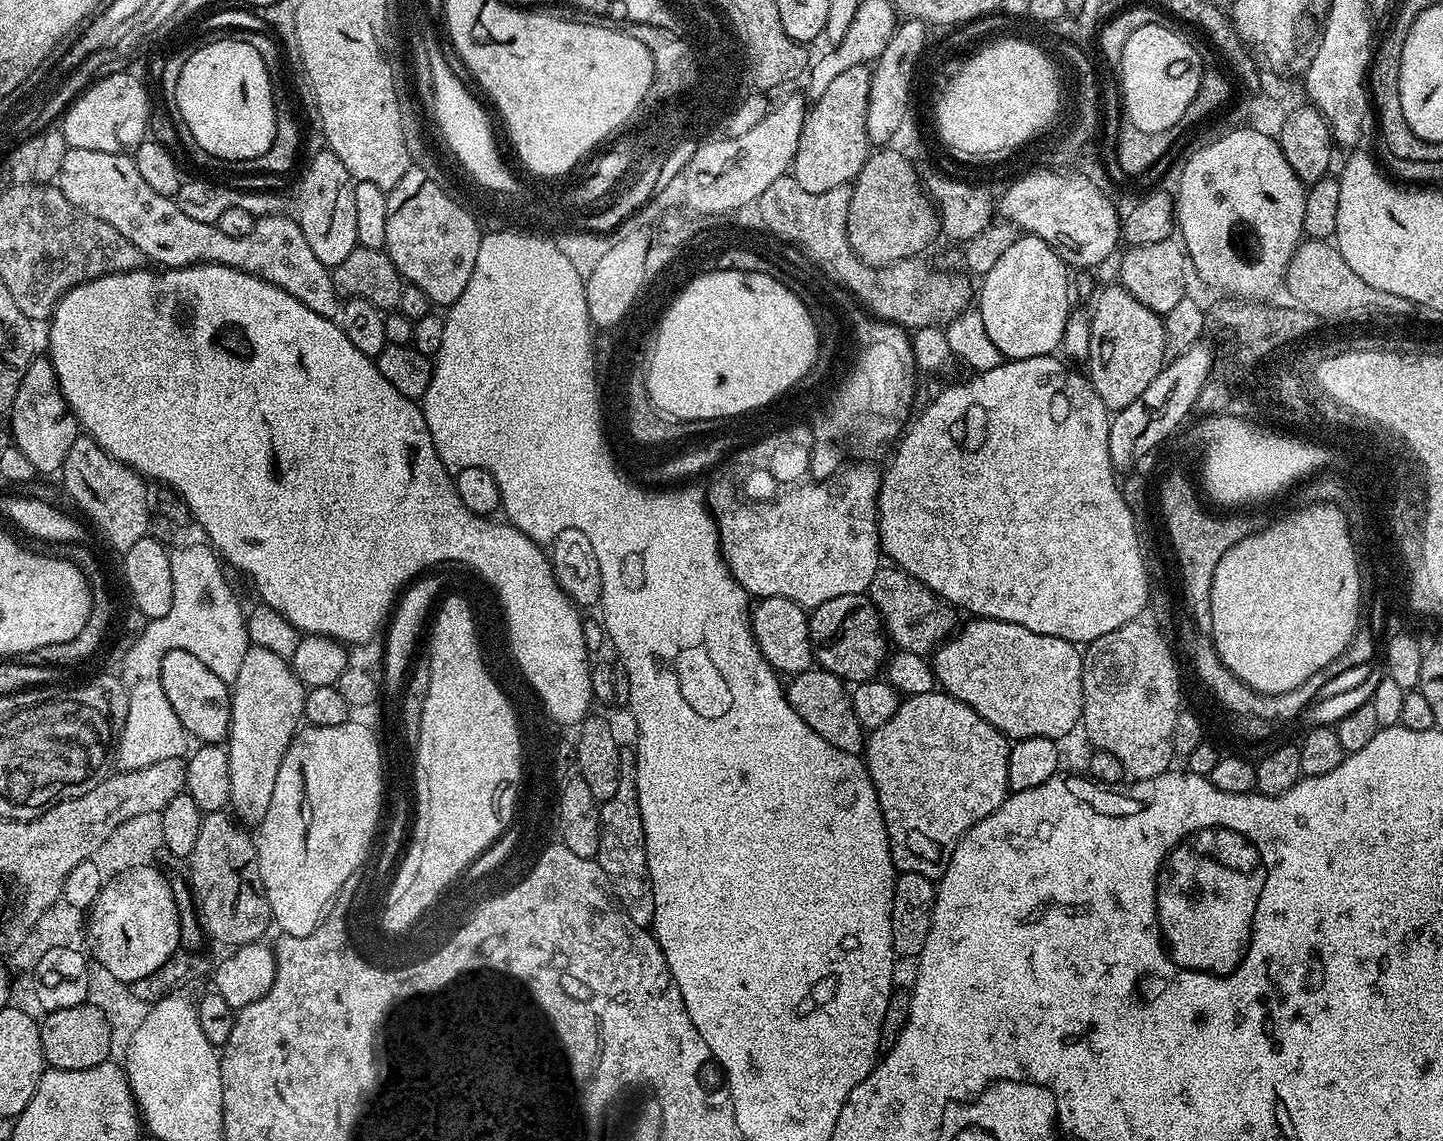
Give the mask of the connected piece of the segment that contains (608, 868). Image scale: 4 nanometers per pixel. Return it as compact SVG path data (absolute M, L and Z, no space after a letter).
M626 754L620 759L618 790L614 790L614 798L600 804L600 845L595 861L605 876L616 880L649 880L650 878L644 849L642 814L634 787L635 778L636 759Z

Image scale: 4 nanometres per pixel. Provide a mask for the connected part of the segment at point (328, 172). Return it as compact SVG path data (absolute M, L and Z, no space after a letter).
M321 150L312 156L296 184L296 212L294 219L300 225L310 250L314 250L318 262L334 269L358 247L358 222L354 215L354 181L333 152Z

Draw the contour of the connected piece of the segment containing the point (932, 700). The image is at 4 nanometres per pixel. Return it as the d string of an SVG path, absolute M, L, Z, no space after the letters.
M933 690L926 694L918 694L917 696L909 696L903 699L894 714L894 718L890 718L890 722L886 722L886 726L878 726L867 733L862 759L864 765L868 767L868 773L874 782L874 790L878 794L882 818L886 822L890 854L897 873L917 872L923 876L933 878L938 878L944 873L952 857L952 849L955 848L957 842L973 826L978 822L982 822L982 818L994 814L998 810L998 806L1002 806L1002 802L1009 796L1010 789L1008 787L1008 775L1006 774L1009 747L1010 741L1008 737L1002 735L994 726L990 726L990 722L986 722L986 718L982 718L982 714L975 712L966 702L949 696L947 691L944 690Z

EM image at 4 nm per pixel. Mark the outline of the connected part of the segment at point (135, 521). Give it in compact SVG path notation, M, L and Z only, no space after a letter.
M77 435L74 446L70 446L70 454L66 454L64 459L63 476L69 498L100 527L97 529L103 536L115 540L120 548L148 535L149 485L145 477L121 460L115 460L91 436Z

